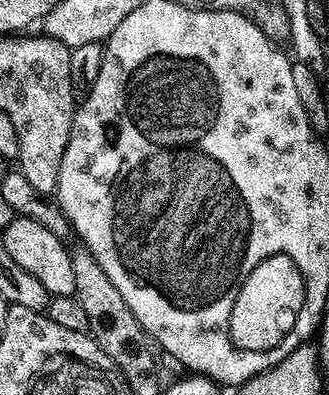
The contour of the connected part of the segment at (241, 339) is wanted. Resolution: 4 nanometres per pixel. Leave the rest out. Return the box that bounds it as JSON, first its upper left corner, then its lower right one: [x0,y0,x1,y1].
[229,252,306,350]

